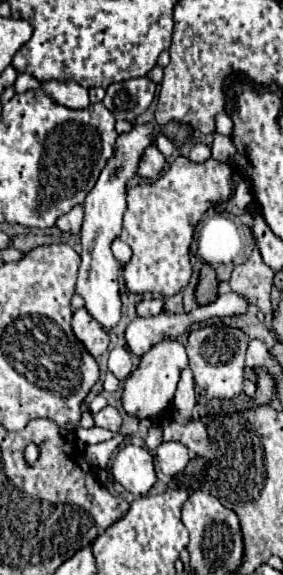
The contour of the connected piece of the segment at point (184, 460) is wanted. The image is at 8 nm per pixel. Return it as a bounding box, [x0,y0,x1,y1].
[156,442,190,476]

